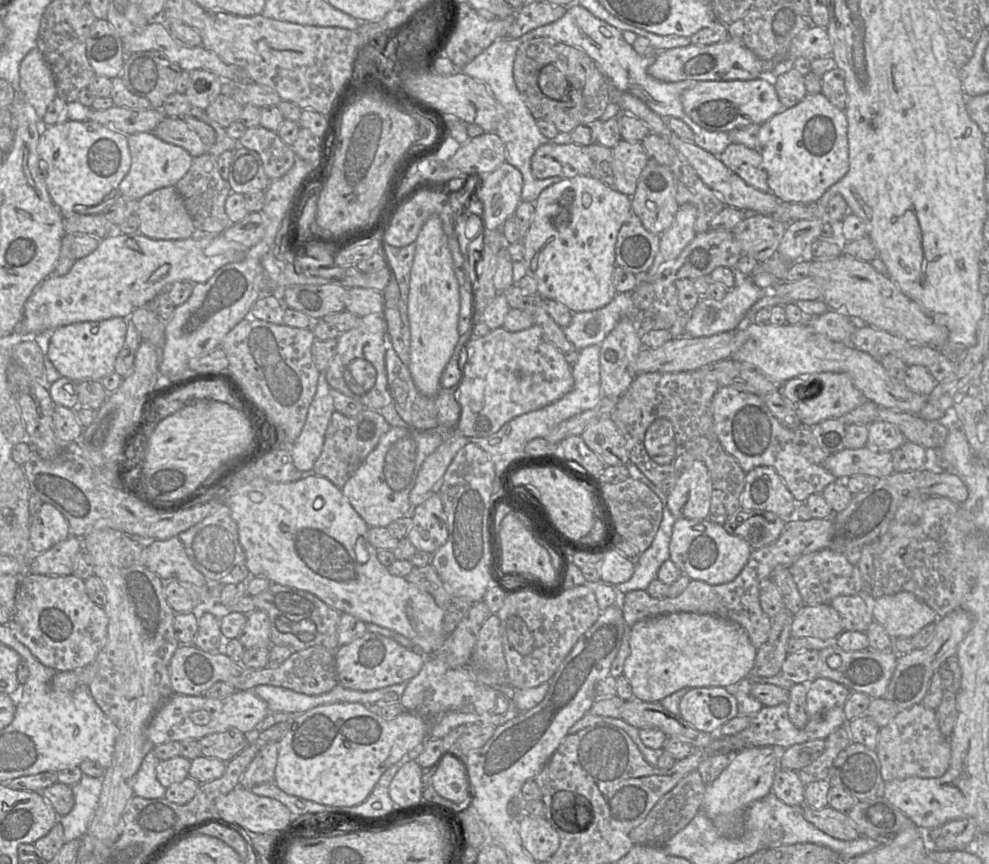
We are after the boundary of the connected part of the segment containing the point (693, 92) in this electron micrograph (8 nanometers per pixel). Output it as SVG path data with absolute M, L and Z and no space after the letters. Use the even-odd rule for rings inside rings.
M763 78L753 80L699 81L696 86L686 90L681 101L684 112L699 126L709 131L729 132L749 124L762 125L783 110L775 89L774 81Z

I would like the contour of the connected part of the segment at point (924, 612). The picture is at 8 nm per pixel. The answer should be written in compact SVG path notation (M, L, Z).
M902 591L884 595L871 601L872 615L880 623L891 638L913 637L926 625L938 620L937 613L913 593Z

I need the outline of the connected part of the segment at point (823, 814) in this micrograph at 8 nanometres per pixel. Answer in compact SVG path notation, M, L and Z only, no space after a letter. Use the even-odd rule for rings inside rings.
M802 804L801 806L793 806L793 807L799 807L803 817L807 821L809 821L819 830L823 831L824 833L826 833L827 835L833 838L844 841L850 841L857 839L860 836L857 830L854 828L853 822L850 820L846 812L835 810L830 806L827 806L819 810L813 809L806 804Z

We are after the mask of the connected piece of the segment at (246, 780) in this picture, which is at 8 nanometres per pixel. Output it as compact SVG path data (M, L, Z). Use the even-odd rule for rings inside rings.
M278 742L269 743L263 747L241 776L239 786L251 790L256 785L274 782L277 758Z

